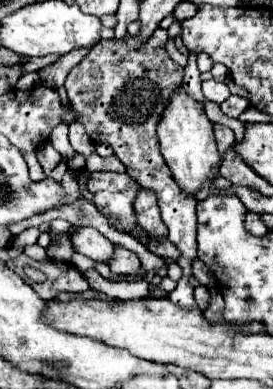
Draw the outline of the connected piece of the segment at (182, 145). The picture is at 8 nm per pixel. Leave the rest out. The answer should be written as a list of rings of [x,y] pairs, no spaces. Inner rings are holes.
[[[184,87],[176,89],[176,95],[168,101],[168,107],[164,109],[164,115],[160,117],[158,123],[158,141],[160,141],[160,151],[162,157],[166,159],[166,165],[170,167],[176,183],[190,195],[196,195],[196,191],[208,183],[214,181],[214,177],[208,177],[214,167],[218,167],[220,155],[216,149],[216,139],[214,139],[214,129],[212,121],[204,113],[204,105],[188,95]]]

